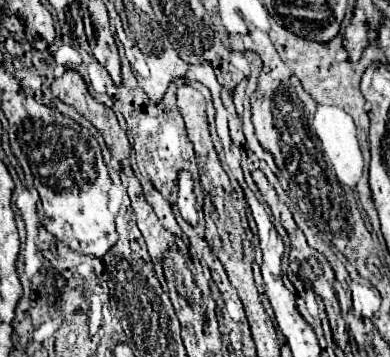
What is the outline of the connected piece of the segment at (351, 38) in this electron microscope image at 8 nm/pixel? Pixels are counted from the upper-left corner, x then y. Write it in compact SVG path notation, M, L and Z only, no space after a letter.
M350 23L344 29L344 47L348 51L350 61L358 61L362 51L368 45L368 33L366 33L366 25L364 23Z

